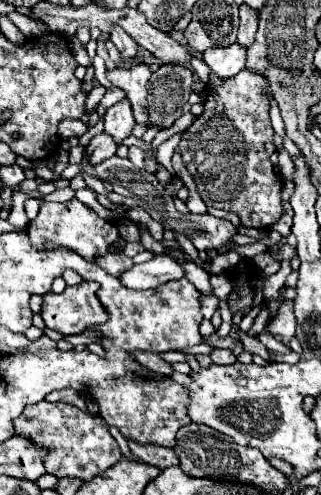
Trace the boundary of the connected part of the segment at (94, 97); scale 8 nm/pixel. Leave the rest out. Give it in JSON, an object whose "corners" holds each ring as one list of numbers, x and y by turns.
{"corners":[[93,78,92,82,94,85,93,89,86,99,86,113,90,116,89,126,94,126,99,121,99,115,95,112,94,108,106,92,106,89,95,78]]}

